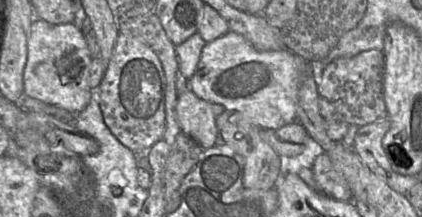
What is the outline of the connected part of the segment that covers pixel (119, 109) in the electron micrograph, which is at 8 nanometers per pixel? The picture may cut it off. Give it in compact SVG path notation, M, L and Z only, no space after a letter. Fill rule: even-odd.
M119 33L100 84L91 89L111 133L136 154L146 152L166 131L166 115L175 114L176 81L167 81L157 54L137 37Z

